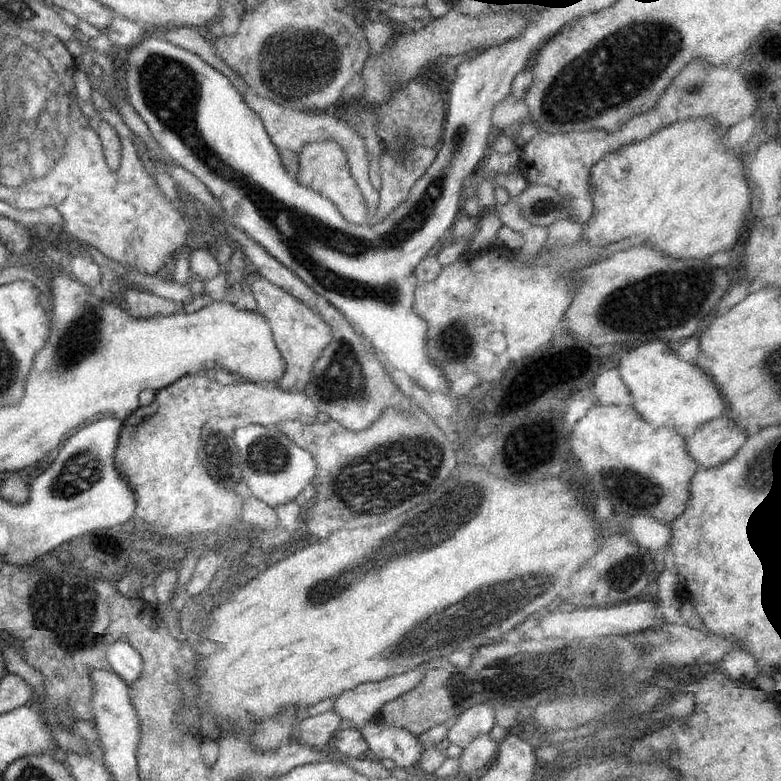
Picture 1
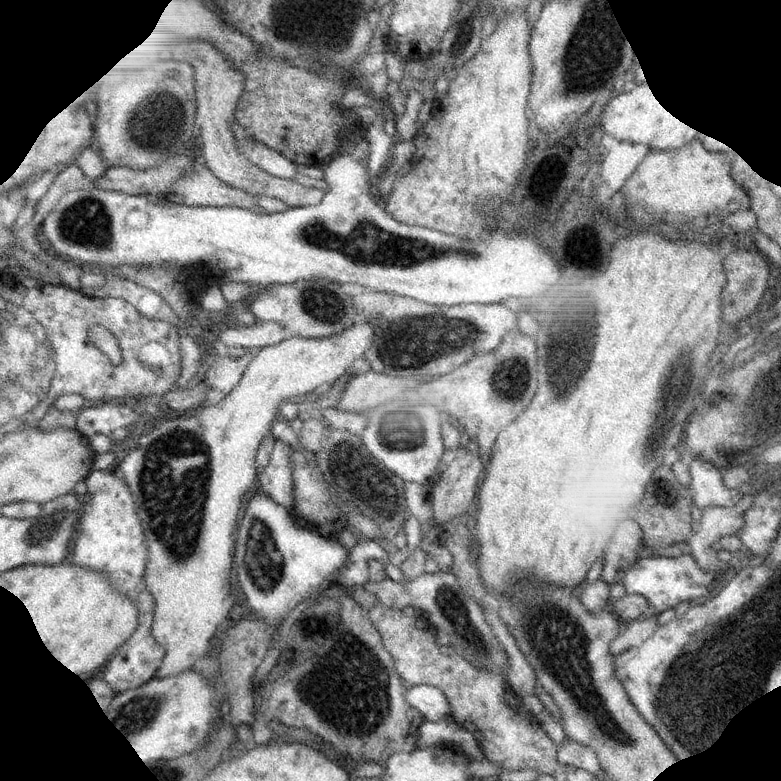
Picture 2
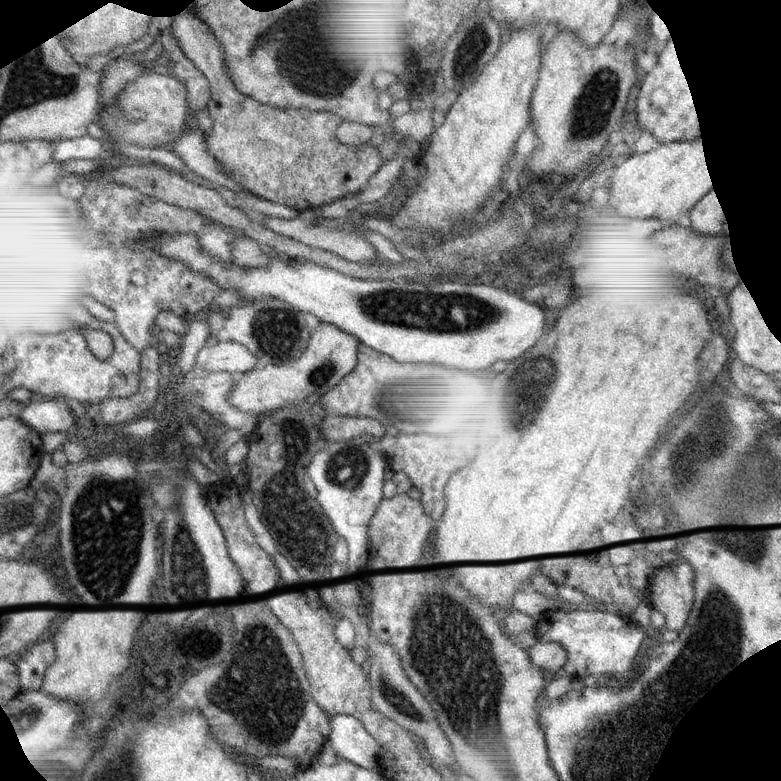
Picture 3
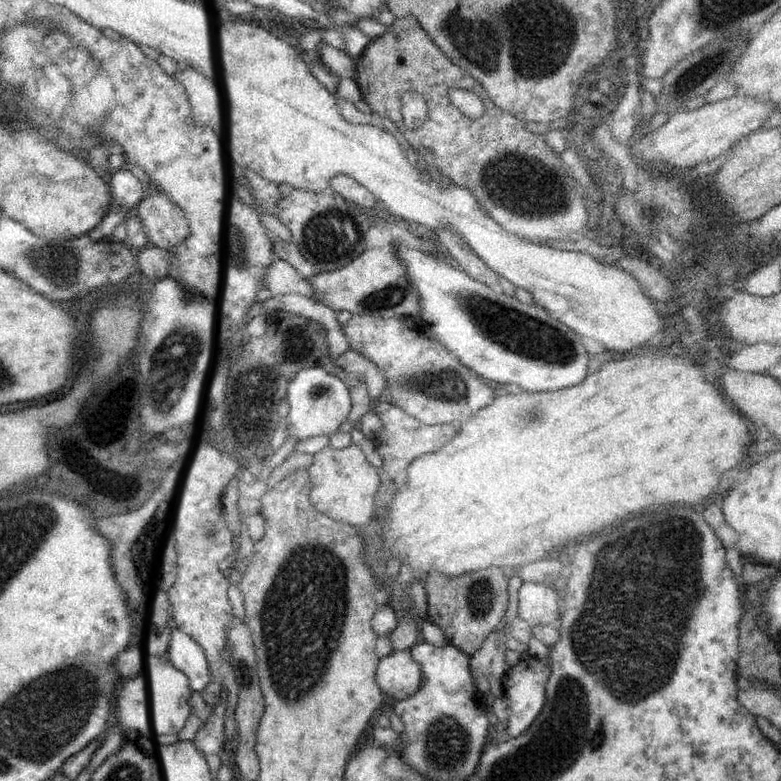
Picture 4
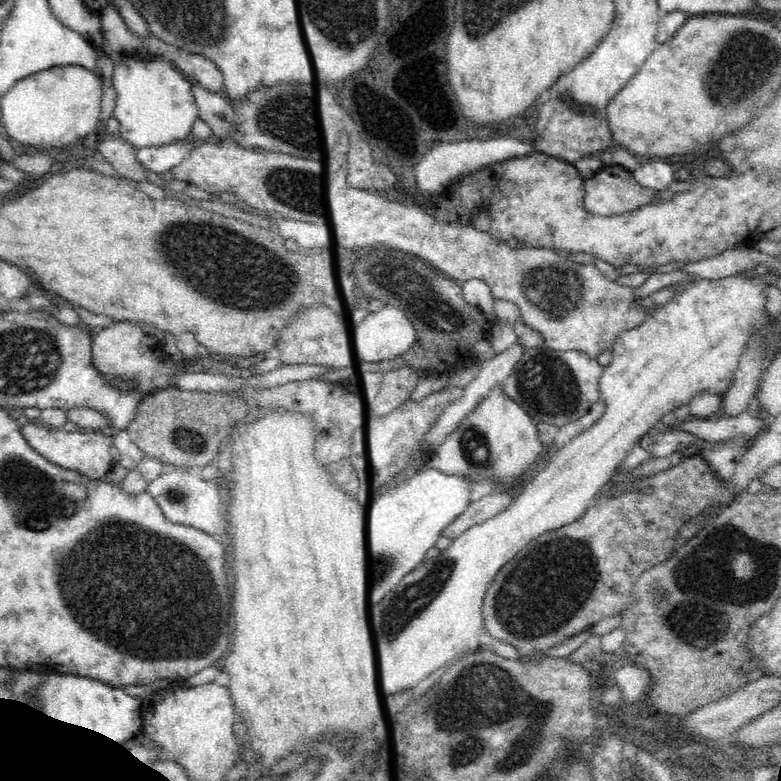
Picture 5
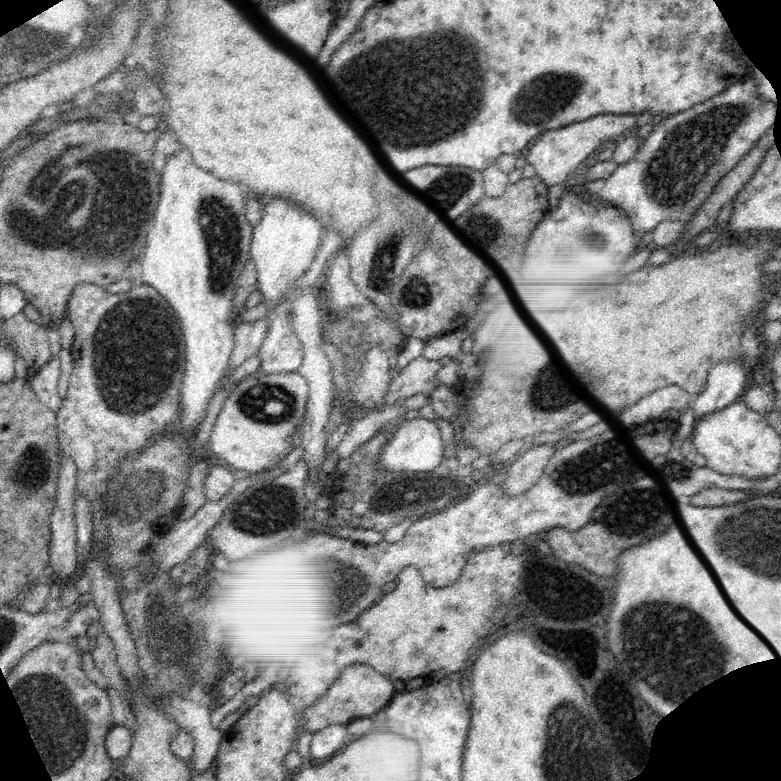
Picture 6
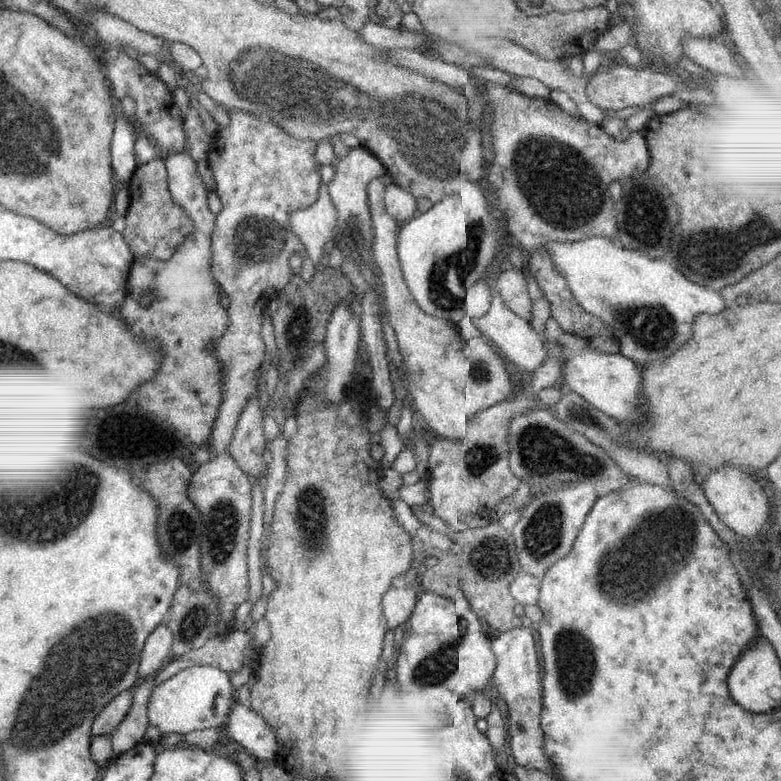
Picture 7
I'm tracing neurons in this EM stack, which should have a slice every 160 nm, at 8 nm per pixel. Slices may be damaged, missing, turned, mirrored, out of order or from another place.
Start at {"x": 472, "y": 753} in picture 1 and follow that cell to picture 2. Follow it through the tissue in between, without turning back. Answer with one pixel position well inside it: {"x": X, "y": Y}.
{"x": 717, "y": 522}

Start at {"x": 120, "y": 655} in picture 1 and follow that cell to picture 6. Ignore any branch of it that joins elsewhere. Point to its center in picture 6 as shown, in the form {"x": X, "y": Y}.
{"x": 728, "y": 380}

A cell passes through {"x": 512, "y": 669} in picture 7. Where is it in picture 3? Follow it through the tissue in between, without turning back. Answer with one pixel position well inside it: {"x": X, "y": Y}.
{"x": 673, "y": 594}

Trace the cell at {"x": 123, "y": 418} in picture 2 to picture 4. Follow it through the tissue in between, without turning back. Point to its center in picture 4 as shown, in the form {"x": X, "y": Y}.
{"x": 127, "y": 192}

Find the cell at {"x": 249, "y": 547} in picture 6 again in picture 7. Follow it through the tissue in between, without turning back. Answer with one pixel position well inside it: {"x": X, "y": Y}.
{"x": 355, "y": 236}

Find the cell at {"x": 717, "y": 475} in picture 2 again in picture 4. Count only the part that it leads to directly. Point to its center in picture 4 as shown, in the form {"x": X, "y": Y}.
{"x": 540, "y": 605}

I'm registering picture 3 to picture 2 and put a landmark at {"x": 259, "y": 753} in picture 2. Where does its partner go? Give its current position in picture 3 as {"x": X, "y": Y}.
{"x": 163, "y": 764}

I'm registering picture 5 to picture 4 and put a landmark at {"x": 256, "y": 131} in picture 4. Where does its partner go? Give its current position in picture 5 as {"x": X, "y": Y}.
{"x": 659, "y": 337}

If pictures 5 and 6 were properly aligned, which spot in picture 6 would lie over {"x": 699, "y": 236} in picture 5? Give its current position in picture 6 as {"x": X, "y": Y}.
{"x": 263, "y": 723}

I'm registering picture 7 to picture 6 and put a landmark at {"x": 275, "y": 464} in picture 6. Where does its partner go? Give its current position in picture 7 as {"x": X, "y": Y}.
{"x": 387, "y": 267}

